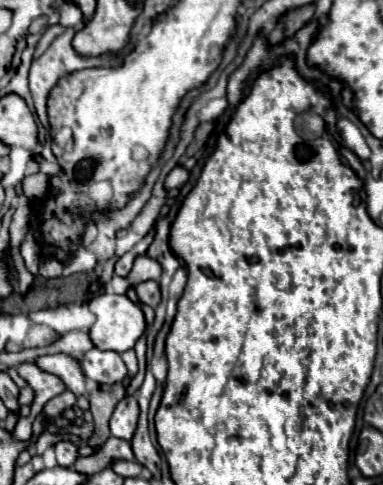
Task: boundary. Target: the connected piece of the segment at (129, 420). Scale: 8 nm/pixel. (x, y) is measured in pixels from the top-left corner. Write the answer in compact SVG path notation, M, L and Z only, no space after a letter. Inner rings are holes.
M126 395L114 409L112 419L110 419L110 433L114 437L126 439L130 441L134 431L136 431L136 423L138 423L138 401L130 395Z

